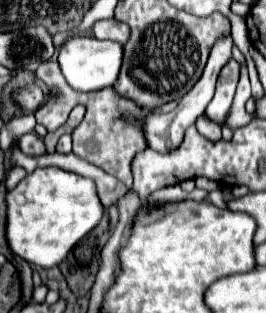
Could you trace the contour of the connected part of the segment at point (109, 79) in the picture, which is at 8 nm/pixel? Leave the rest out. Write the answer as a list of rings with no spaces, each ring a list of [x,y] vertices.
[[[73,36],[65,40],[59,48],[57,62],[67,84],[79,92],[95,92],[113,86],[119,76],[119,64],[123,60],[123,46],[111,40],[97,40],[89,36]]]

